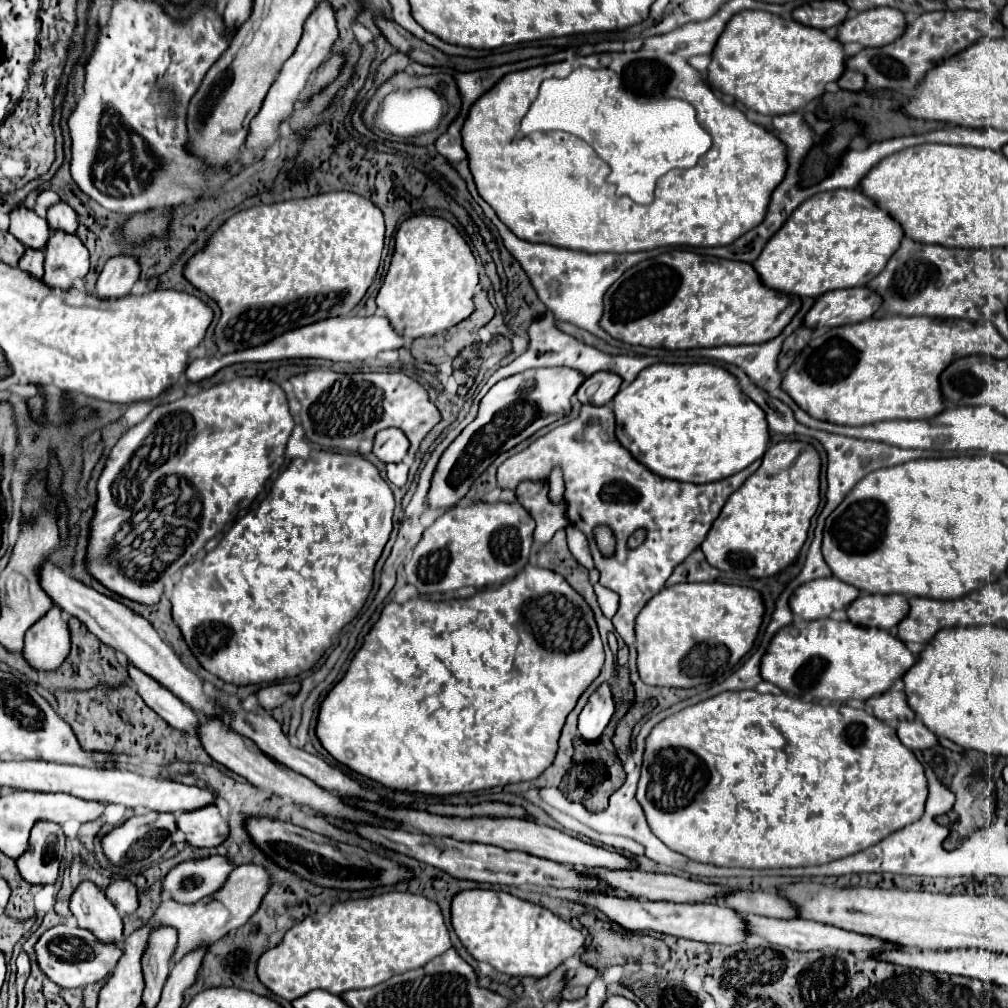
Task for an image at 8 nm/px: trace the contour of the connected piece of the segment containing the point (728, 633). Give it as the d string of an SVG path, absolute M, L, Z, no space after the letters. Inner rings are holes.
M685 582L663 588L645 604L635 624L637 670L641 680L651 686L667 688L713 684L713 674L715 682L725 680L735 670L739 660L751 650L763 612L765 608L759 592L743 586L721 582Z

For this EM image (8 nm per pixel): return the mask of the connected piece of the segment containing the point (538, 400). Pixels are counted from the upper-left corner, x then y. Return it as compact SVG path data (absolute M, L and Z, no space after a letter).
M537 368L497 382L483 396L477 418L465 426L465 430L449 444L449 450L441 454L431 478L427 508L455 506L469 492L477 476L481 476L499 454L527 440L537 430L567 416L571 410L571 396L577 392L583 380L585 376L577 374L577 370Z

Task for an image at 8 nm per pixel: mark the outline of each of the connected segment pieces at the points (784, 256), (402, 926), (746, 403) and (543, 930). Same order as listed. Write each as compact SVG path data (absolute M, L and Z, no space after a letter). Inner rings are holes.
M859 190L821 192L805 200L787 218L765 244L753 268L771 290L817 298L831 290L865 286L885 268L901 238L901 226Z
M387 892L335 904L323 916L307 916L285 934L279 946L263 954L257 974L271 992L287 1000L301 998L317 988L343 994L421 968L449 948L449 930L437 902L409 892Z
M653 364L613 398L617 428L625 432L619 442L645 468L661 478L679 482L715 482L733 476L763 456L769 434L765 412L745 394L741 394L737 378L713 364Z
M465 890L453 898L451 924L469 954L509 976L543 978L579 952L585 936L543 906L529 904L501 890Z

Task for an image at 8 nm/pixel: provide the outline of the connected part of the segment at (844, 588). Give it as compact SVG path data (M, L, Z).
M835 576L817 578L801 584L795 590L795 594L789 598L789 608L803 620L819 620L827 618L833 610L845 610L857 596L857 588L841 582Z

